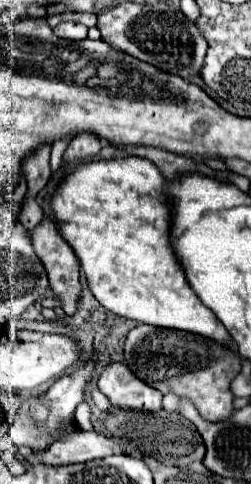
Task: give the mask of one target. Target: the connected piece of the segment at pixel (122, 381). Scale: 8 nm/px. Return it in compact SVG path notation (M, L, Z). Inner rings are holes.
M107 364L97 378L97 386L111 400L113 406L147 412L155 412L157 408L161 408L161 392L143 384L127 368L127 364Z

